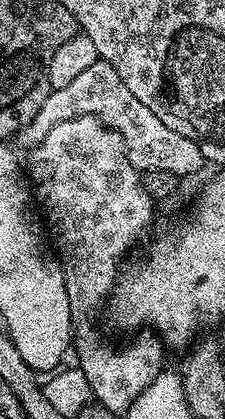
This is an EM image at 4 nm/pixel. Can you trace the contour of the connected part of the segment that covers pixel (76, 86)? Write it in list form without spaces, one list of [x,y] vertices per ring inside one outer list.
[[[97,60],[91,67],[82,71],[66,87],[52,89],[48,98],[40,101],[40,110],[30,123],[21,129],[18,141],[25,147],[37,145],[50,133],[58,123],[75,117],[98,117],[105,125],[109,125],[118,135],[122,135],[124,147],[130,163],[141,171],[170,171],[174,176],[187,179],[191,173],[196,173],[206,165],[202,151],[196,141],[178,135],[178,131],[170,131],[146,103],[141,103],[126,83],[118,76],[118,71],[110,67],[110,63]]]

